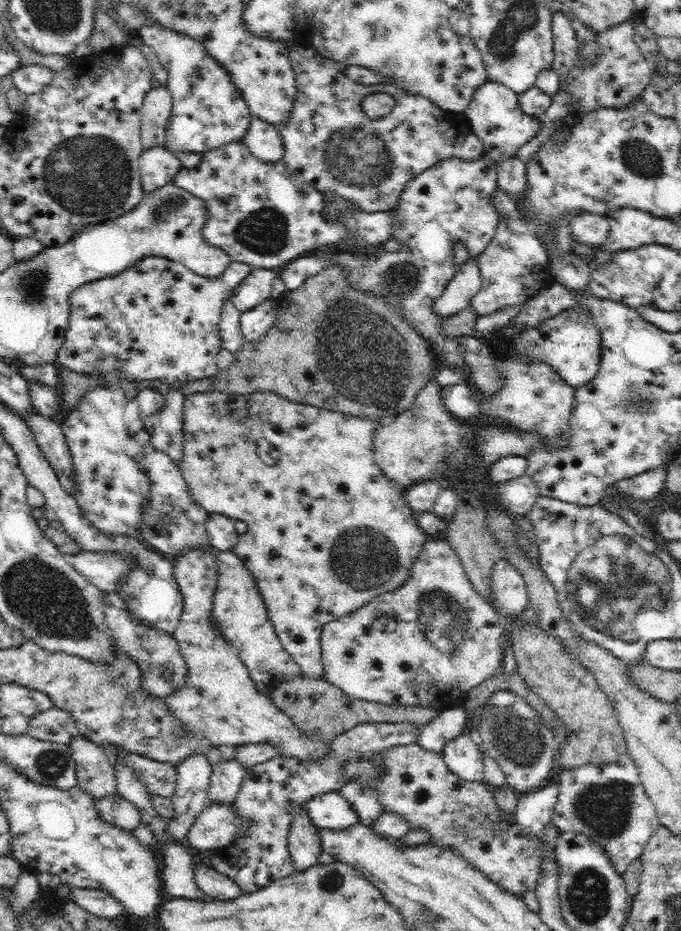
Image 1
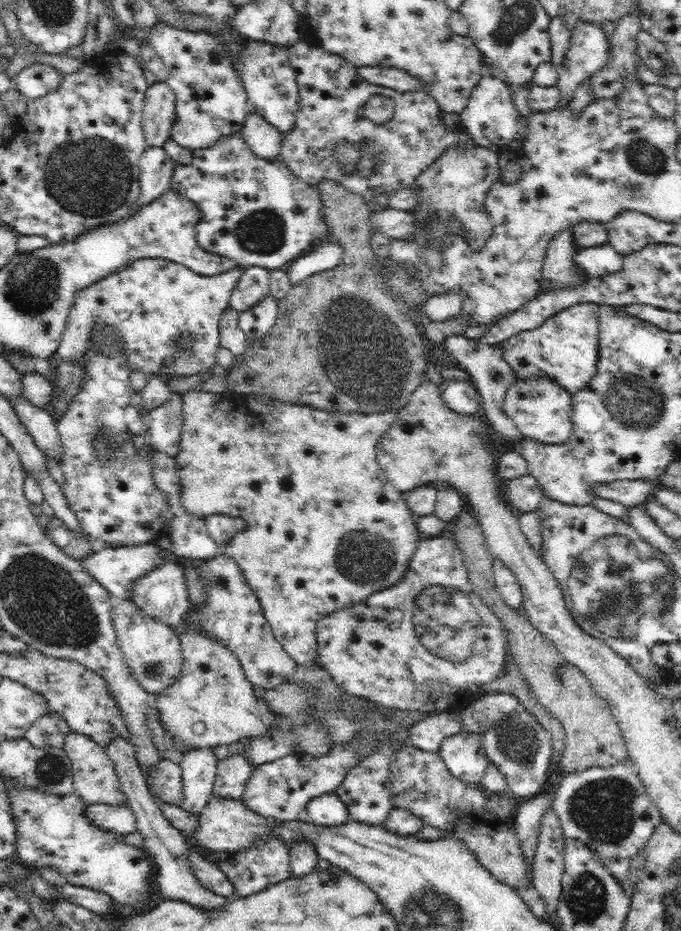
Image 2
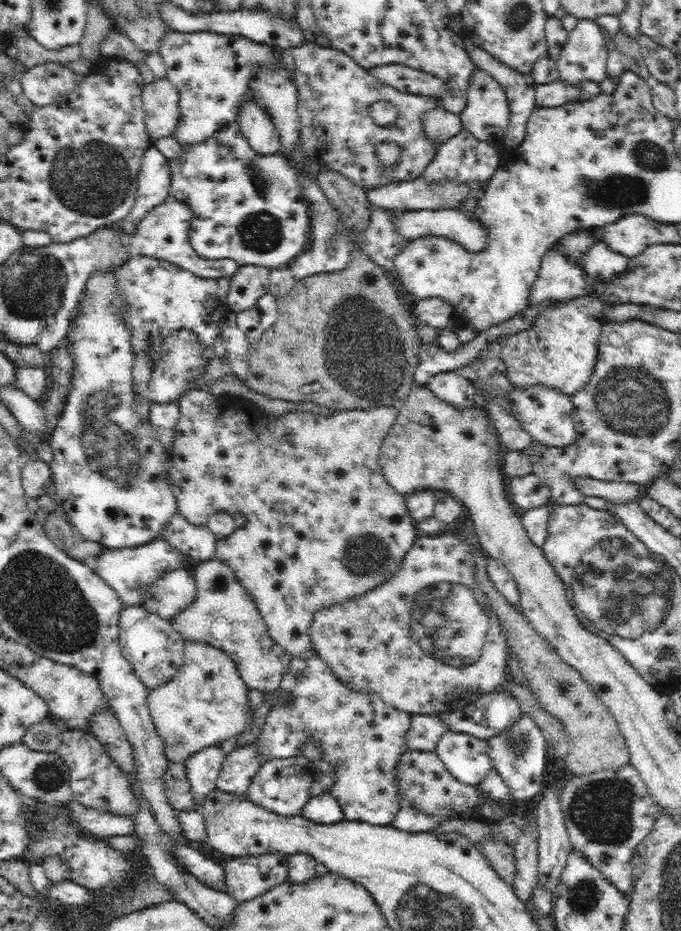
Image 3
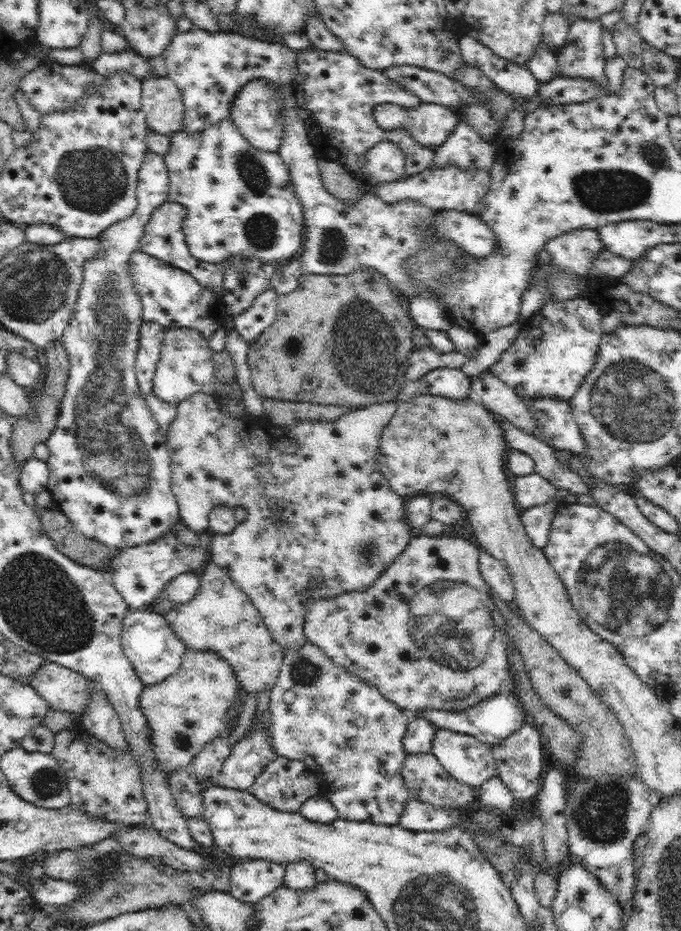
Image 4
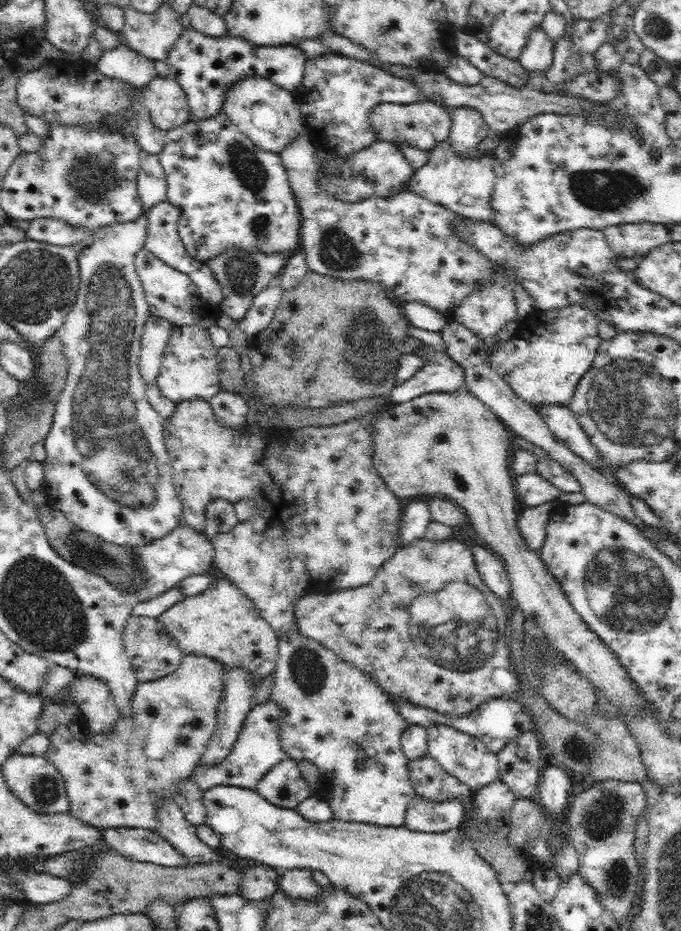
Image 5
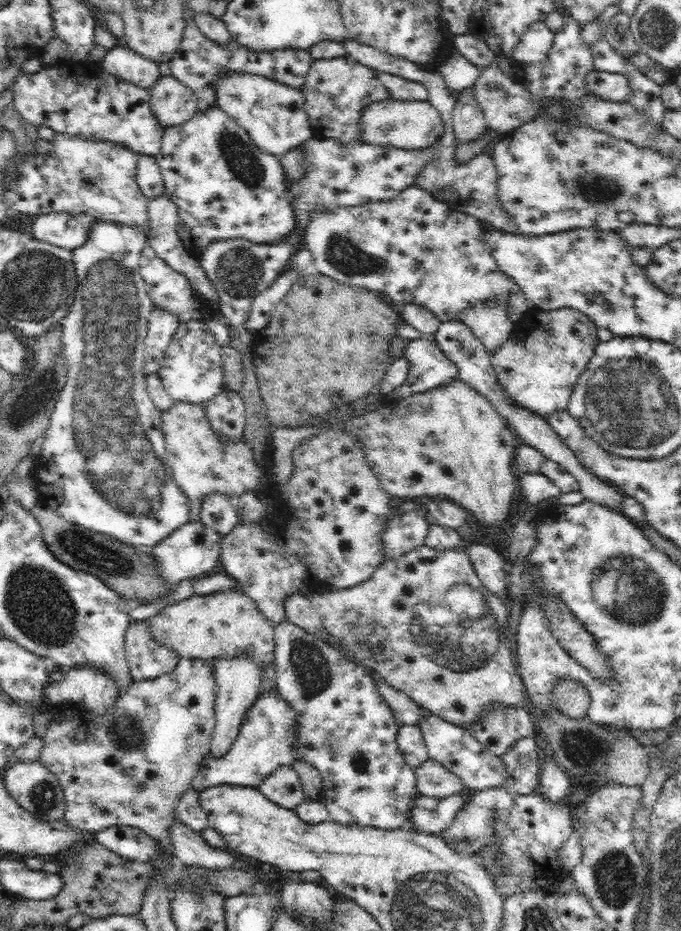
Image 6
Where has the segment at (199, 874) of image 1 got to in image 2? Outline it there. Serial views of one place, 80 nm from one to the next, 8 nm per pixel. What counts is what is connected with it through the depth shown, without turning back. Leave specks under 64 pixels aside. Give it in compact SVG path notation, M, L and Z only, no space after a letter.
M198 852L189 855L189 864L196 878L214 894L221 894L229 900L234 897L234 885L218 864L205 860Z

